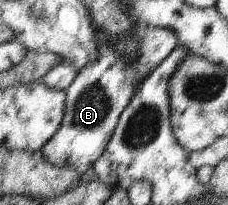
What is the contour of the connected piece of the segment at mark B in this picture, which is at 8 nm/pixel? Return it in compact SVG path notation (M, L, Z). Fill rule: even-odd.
M139 26L133 29L133 37L136 39L134 44L138 45L138 49L133 54L125 54L124 49L108 39L108 34L102 28L95 31L98 56L78 71L66 89L67 107L64 109L63 123L59 131L39 150L53 166L75 168L81 174L87 172L104 155L113 132L119 127L120 117L139 90L139 85L180 43L180 38L172 29Z

